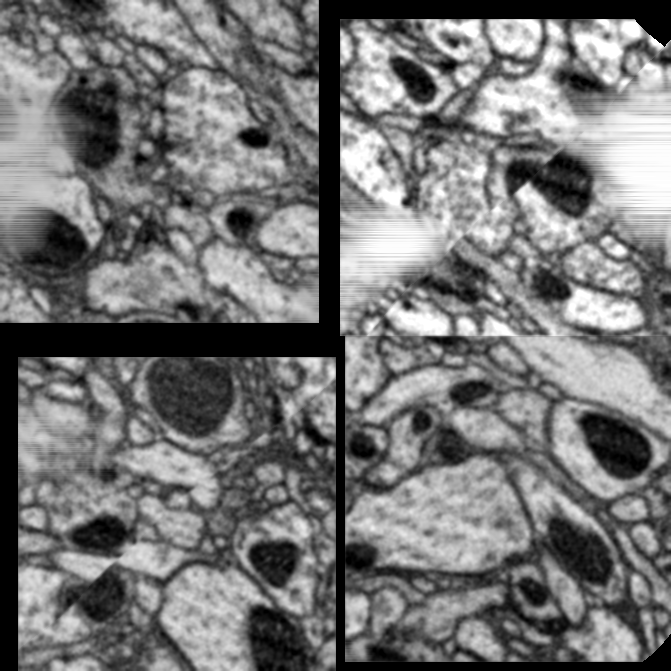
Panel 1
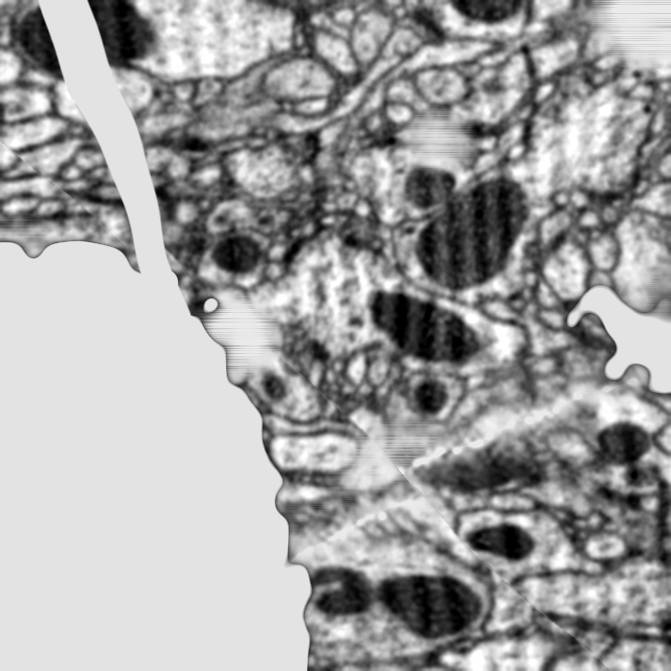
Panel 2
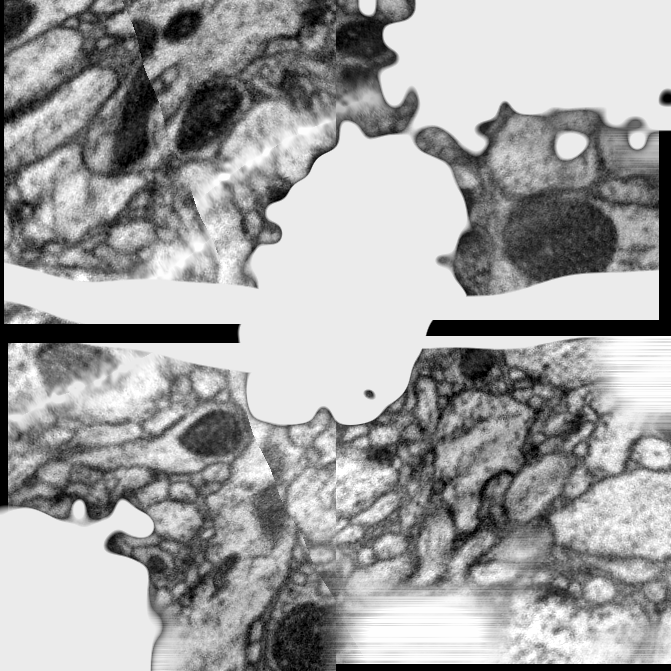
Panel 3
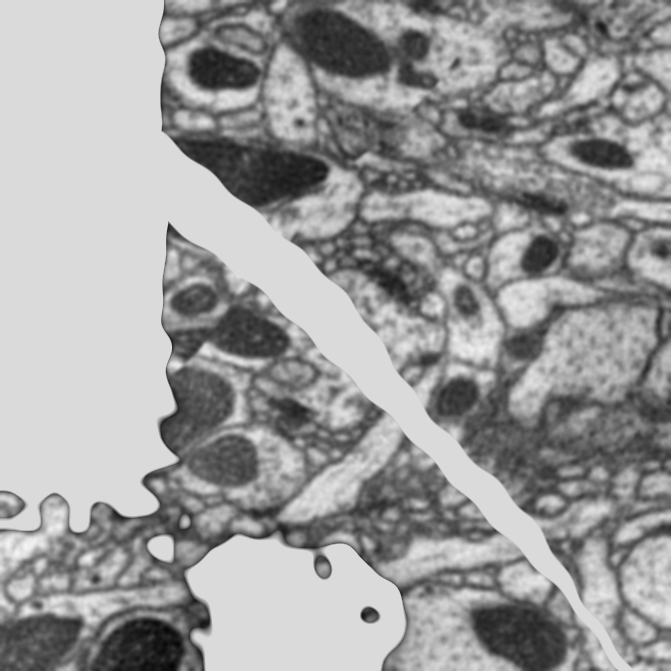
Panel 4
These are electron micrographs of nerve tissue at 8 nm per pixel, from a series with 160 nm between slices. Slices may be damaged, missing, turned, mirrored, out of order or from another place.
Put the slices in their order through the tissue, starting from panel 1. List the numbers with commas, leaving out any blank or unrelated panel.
1, 4, 2, 3

